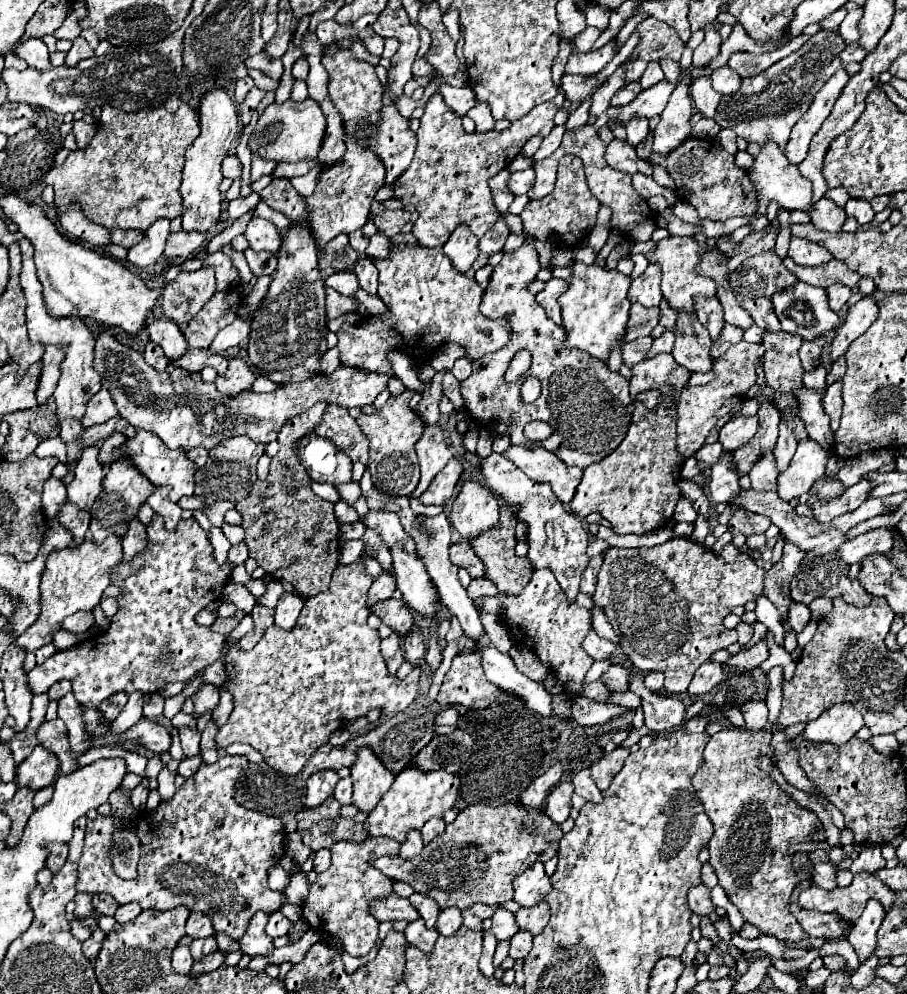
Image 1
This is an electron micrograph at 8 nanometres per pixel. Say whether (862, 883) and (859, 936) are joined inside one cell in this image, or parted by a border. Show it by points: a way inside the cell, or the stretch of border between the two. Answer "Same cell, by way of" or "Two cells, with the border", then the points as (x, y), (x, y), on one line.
Two cells, with the border (851, 924), (854, 924), (860, 918), (860, 915), (866, 908), (866, 903), (870, 899), (880, 901), (882, 905), (885, 905), (887, 912)

